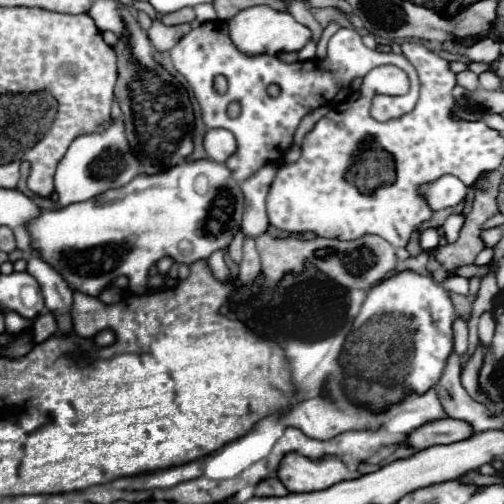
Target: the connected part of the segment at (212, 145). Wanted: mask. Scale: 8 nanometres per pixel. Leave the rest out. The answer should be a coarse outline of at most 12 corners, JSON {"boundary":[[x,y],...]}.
{"boundary":[[208,130],[208,158],[226,162],[236,152],[230,130]]}

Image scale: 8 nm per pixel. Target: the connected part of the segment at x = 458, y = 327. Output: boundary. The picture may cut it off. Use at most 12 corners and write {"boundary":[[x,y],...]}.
{"boundary":[[462,318],[454,322],[454,352],[468,350],[468,328]]}

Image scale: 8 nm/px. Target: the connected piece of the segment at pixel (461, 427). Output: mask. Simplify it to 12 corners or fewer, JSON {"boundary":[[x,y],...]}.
{"boundary":[[442,418],[412,430],[408,446],[426,450],[470,438],[466,422]]}

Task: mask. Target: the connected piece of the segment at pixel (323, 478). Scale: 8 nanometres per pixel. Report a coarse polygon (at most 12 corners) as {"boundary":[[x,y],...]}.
{"boundary":[[290,454],[278,470],[288,492],[326,490],[358,478],[338,458]]}

